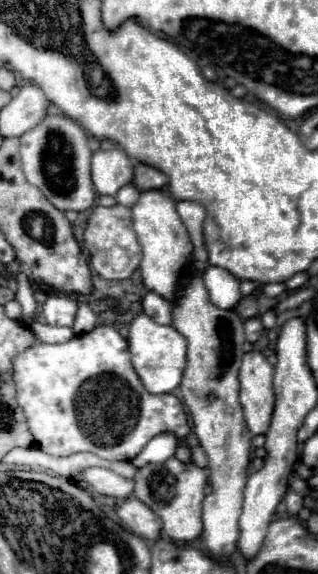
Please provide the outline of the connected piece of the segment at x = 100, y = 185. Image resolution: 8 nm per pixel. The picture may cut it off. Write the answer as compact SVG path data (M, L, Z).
M122 149L92 153L92 183L100 195L116 195L120 187L132 181L134 169Z

